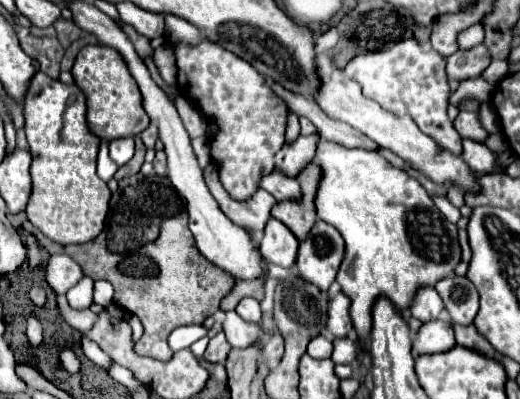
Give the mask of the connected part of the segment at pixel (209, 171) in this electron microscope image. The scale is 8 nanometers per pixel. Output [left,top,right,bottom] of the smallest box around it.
[203,162,277,238]

